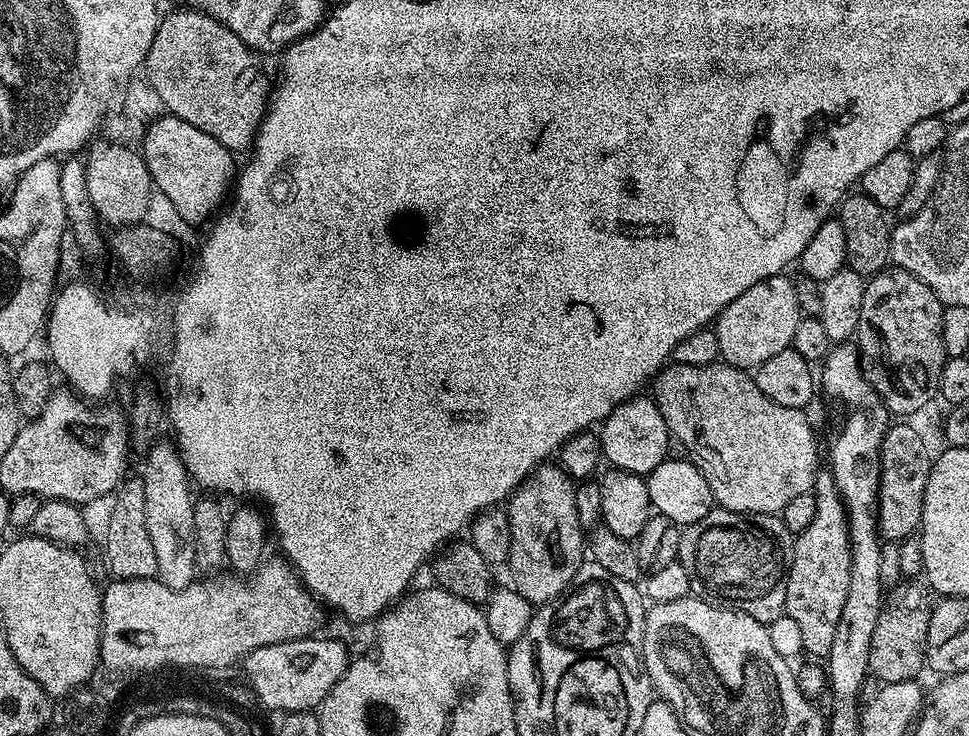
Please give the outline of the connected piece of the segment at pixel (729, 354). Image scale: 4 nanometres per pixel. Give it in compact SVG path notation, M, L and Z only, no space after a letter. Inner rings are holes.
M784 274L767 276L765 280L758 282L758 286L742 290L742 294L738 294L738 298L730 302L730 306L720 311L714 321L714 331L723 363L754 370L762 366L762 362L774 358L774 354L782 354L782 350L792 347L794 330L798 330L802 313L794 294L794 283L786 277Z

